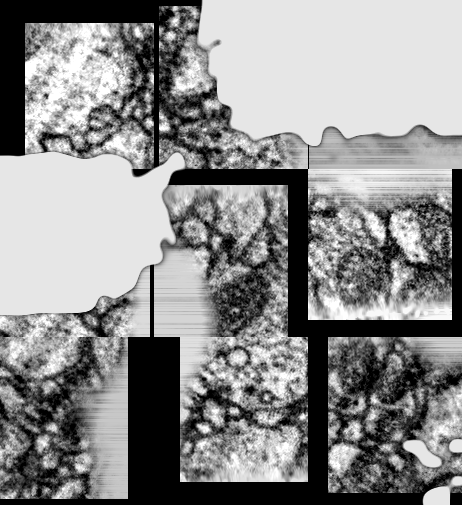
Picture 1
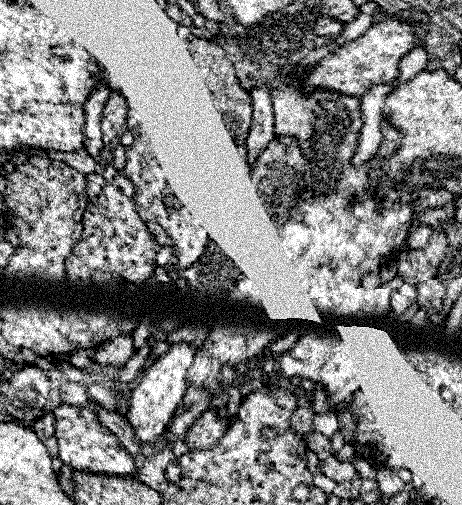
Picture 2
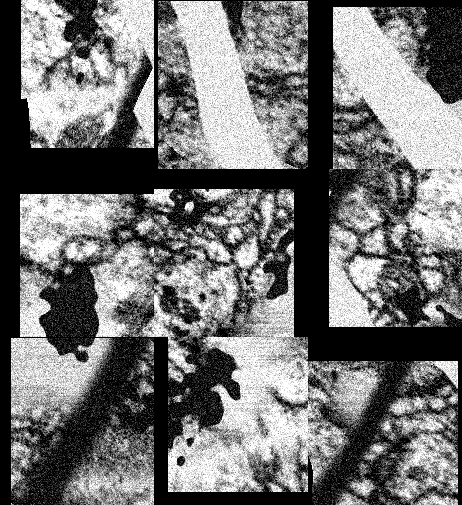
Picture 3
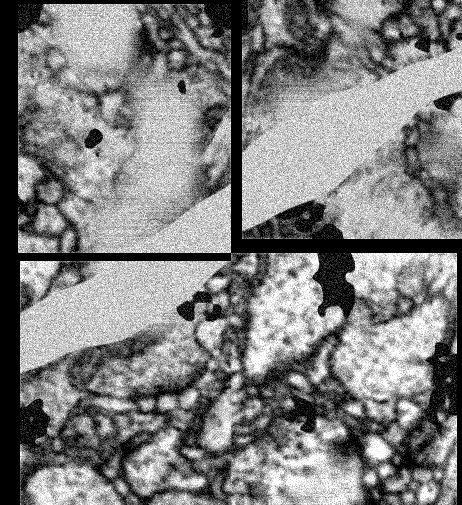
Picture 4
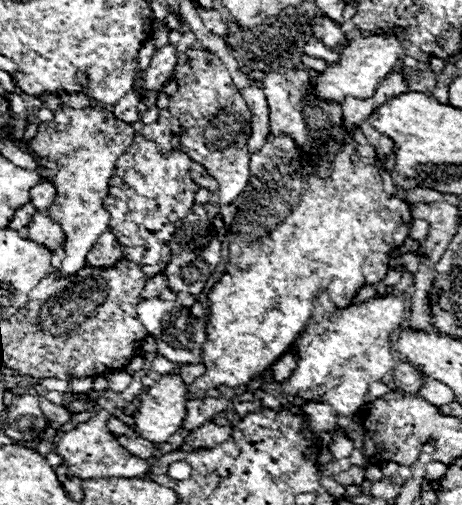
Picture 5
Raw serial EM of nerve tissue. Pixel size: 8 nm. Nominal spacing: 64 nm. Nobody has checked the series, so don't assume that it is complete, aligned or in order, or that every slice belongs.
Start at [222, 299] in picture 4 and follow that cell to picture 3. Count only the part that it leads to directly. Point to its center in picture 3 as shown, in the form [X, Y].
[377, 245]

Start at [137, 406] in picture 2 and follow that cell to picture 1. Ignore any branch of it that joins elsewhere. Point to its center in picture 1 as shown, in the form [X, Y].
[196, 72]

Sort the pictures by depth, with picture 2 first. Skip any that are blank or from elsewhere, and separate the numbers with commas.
2, 5, 4, 1, 3

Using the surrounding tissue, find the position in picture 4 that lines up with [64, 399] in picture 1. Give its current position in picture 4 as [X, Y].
[419, 421]

